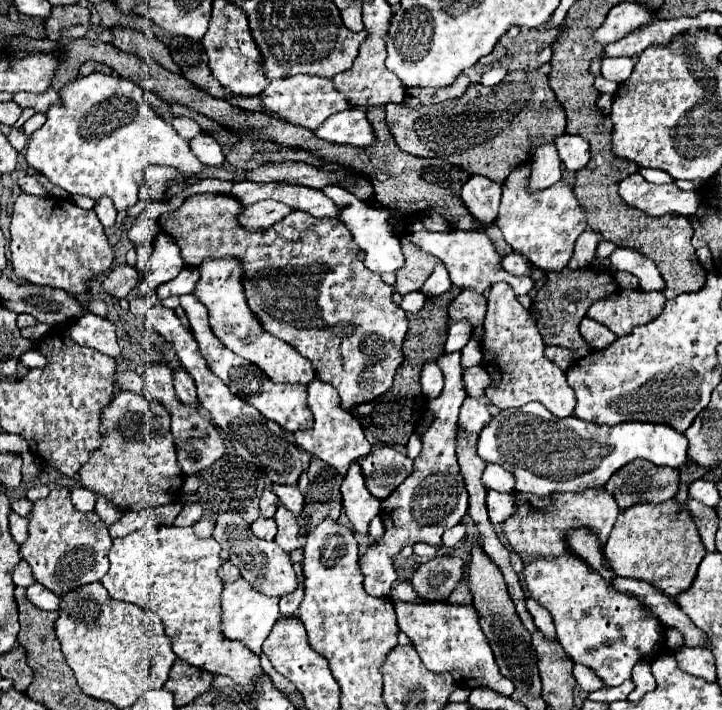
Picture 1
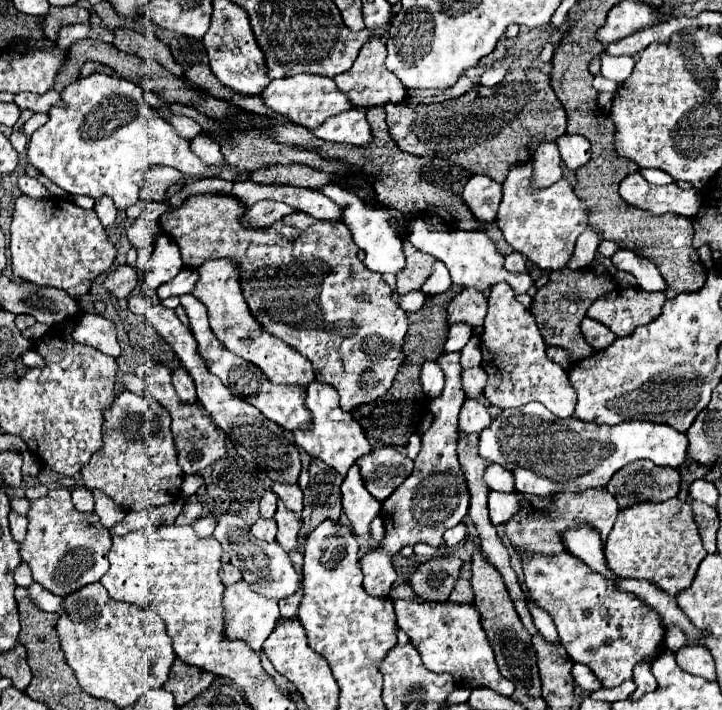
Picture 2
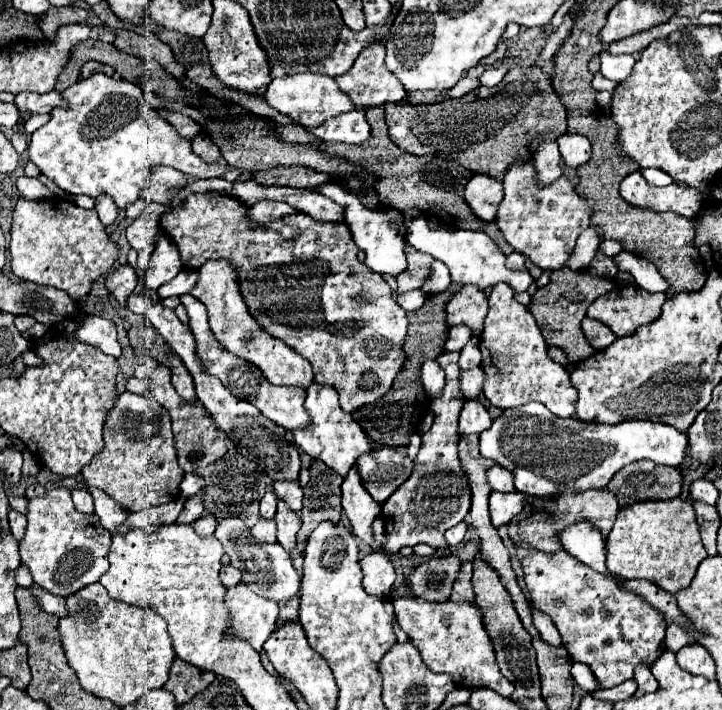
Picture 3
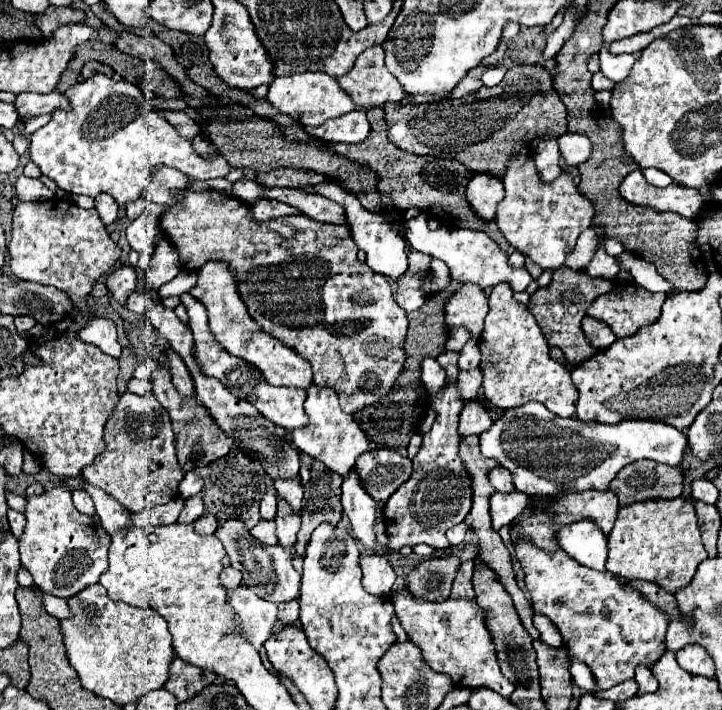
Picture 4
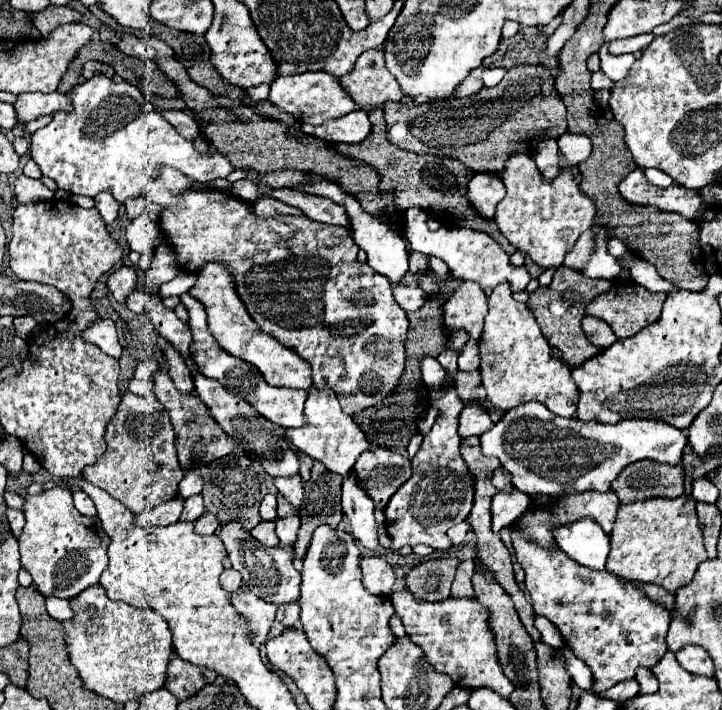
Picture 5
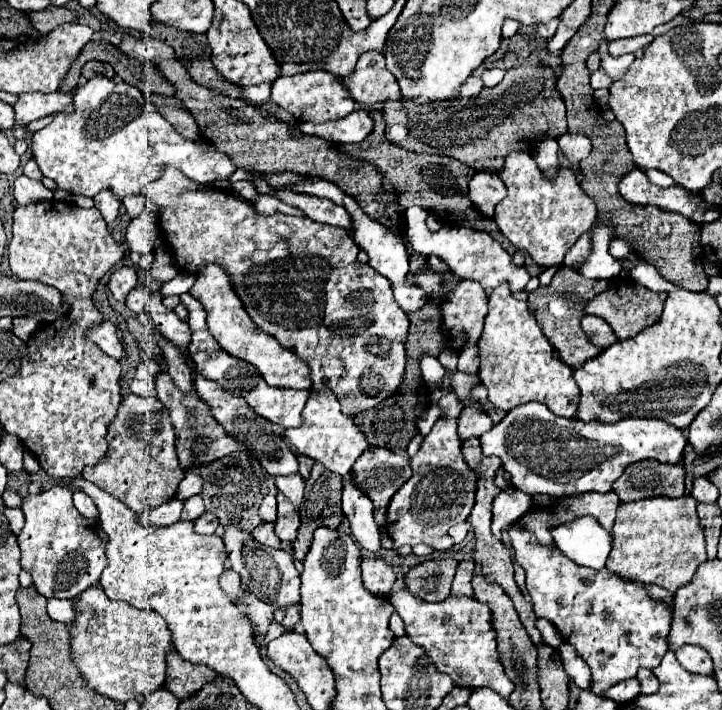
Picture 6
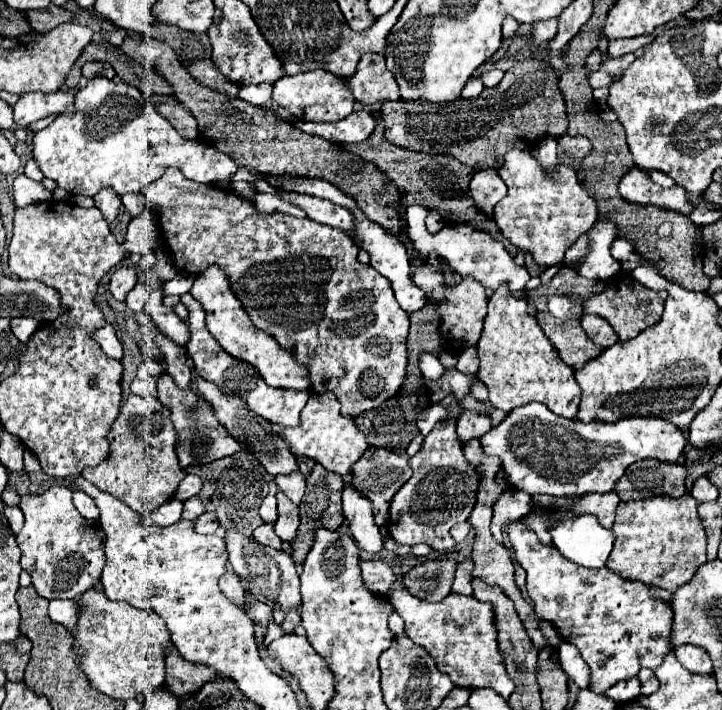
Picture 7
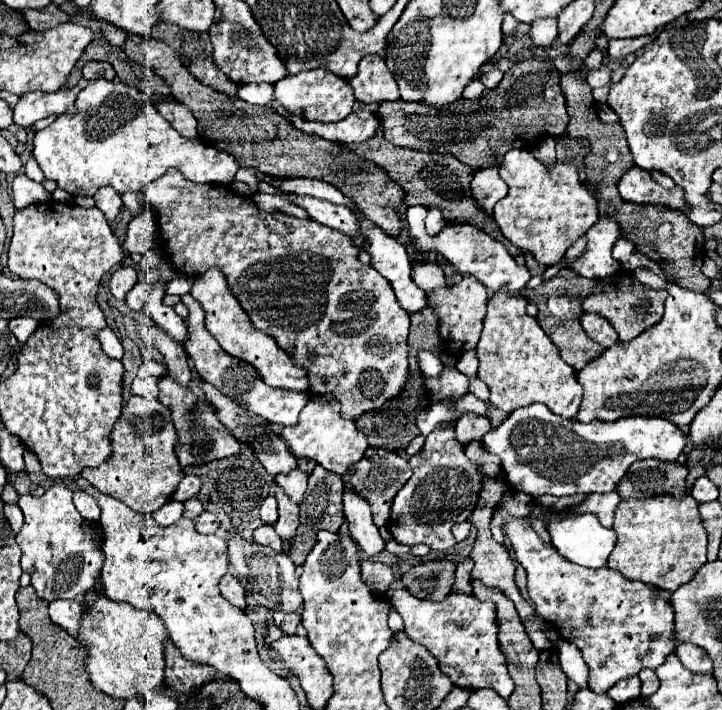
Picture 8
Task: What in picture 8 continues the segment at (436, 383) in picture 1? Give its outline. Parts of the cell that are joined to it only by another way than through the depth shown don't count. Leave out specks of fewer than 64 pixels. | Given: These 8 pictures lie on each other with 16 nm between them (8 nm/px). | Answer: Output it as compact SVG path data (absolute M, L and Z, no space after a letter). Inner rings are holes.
M422 351L418 354L418 366L424 376L436 378L440 376L440 370L444 368L439 353Z

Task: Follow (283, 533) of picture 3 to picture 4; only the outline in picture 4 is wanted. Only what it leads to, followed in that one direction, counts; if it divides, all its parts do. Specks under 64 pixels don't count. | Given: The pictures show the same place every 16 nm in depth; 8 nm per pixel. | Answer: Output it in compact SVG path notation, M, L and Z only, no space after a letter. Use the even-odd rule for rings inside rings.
M278 500L278 514L276 514L276 534L280 540L280 546L294 548L296 532L300 530L300 516L288 508L284 500Z

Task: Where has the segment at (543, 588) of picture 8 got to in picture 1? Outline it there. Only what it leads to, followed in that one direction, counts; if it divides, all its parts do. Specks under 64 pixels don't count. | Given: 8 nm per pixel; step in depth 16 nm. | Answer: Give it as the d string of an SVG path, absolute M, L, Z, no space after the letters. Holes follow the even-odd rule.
M538 556L524 564L524 578L530 596L554 618L558 640L568 656L594 670L604 686L622 684L632 676L636 662L648 660L654 654L654 648L662 638L660 618L636 596L618 592L612 586L612 580L606 580L586 564L580 564L576 556Z

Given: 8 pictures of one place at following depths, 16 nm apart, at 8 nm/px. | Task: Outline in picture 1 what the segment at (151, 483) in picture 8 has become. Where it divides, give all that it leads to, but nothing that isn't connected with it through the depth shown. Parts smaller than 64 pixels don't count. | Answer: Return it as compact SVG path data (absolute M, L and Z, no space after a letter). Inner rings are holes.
M120 392L112 404L104 408L100 432L100 450L96 450L78 472L84 488L108 496L124 512L156 508L180 500L184 472L178 470L176 462L170 414L160 402L134 392Z

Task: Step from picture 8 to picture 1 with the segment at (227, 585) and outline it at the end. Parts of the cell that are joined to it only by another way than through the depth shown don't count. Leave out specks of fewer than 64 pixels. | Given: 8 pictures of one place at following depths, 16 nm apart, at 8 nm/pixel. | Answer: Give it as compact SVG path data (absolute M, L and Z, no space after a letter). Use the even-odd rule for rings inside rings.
M224 562L224 564L220 566L218 576L222 578L222 582L234 582L234 580L240 578L240 572L238 572L238 568L236 568L232 562Z

